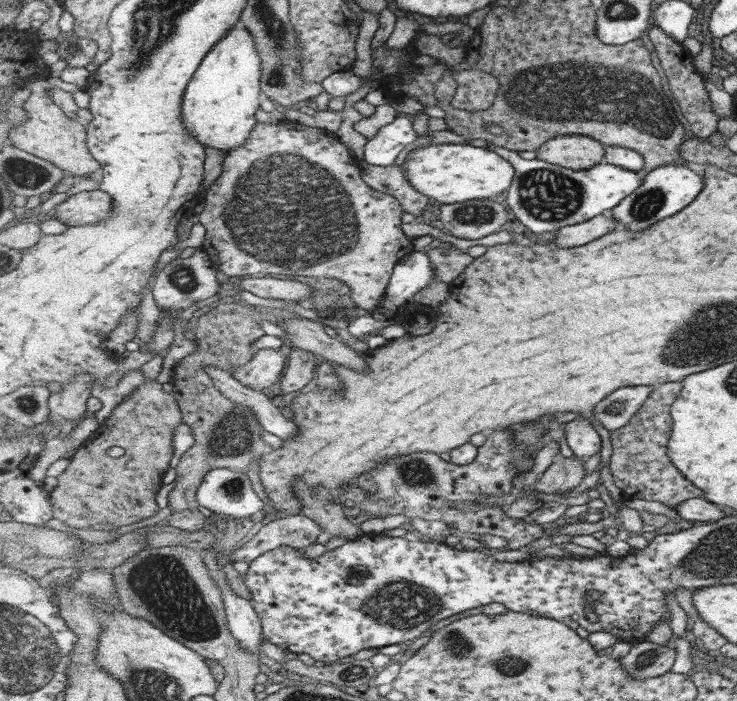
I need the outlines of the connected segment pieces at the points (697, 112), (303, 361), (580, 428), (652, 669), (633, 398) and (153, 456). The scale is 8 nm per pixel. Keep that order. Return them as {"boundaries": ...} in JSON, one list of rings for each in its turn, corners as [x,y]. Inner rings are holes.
{"boundaries":[[[[654,26],[644,38],[655,49],[657,63],[660,64],[664,76],[667,76],[668,88],[671,89],[672,96],[675,96],[683,116],[689,122],[693,135],[709,138],[717,132],[719,114],[713,110],[713,100],[709,96],[709,90],[704,82],[705,78],[693,62],[693,54],[659,26]]],[[[298,348],[286,351],[286,353],[287,368],[283,374],[284,378],[280,382],[280,389],[284,393],[282,403],[287,402],[291,396],[305,388],[313,380],[313,372],[317,370],[315,353]]],[[[579,416],[571,422],[566,422],[562,428],[564,428],[569,448],[577,457],[585,458],[586,461],[587,458],[601,452],[603,448],[601,434],[586,418]]],[[[643,640],[633,643],[632,649],[621,660],[632,678],[644,680],[671,673],[675,658],[677,650]]],[[[625,386],[605,397],[593,409],[595,420],[609,431],[623,428],[655,391],[654,386]]],[[[150,380],[139,386],[134,394],[118,406],[112,417],[103,421],[94,434],[83,442],[70,457],[65,472],[57,477],[57,486],[50,492],[54,518],[67,526],[86,529],[101,523],[112,524],[116,528],[155,516],[162,509],[157,504],[157,494],[163,484],[163,475],[175,456],[175,432],[181,422],[184,422],[184,418],[178,399],[171,392],[164,392],[163,384]],[[113,446],[125,449],[124,455],[117,458],[109,456],[107,452]]]]}

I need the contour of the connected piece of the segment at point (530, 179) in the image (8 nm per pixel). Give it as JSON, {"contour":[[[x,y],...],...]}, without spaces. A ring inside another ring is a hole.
{"contour":[[[495,143],[487,147],[514,164],[516,178],[507,192],[506,202],[514,216],[533,234],[558,233],[565,226],[587,222],[611,212],[643,185],[645,172],[629,171],[621,166],[603,162],[590,170],[572,170],[537,157],[521,158],[517,151],[507,150]]]}

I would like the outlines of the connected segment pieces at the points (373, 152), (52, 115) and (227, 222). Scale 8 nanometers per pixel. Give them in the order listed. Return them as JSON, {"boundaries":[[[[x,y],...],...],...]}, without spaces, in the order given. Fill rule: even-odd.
{"boundaries":[[[[399,115],[393,122],[383,125],[364,147],[363,160],[373,165],[393,165],[401,150],[413,144],[417,138],[413,119]]],[[[41,74],[29,79],[25,88],[29,89],[30,95],[21,107],[27,112],[27,119],[11,129],[8,143],[39,158],[51,161],[71,177],[84,178],[102,169],[101,162],[94,157],[88,146],[86,124],[78,118],[65,116],[65,112],[47,95],[46,75]]],[[[275,118],[270,123],[259,122],[252,131],[251,138],[245,146],[239,146],[226,154],[225,164],[221,177],[209,189],[208,196],[204,200],[205,211],[198,216],[199,223],[205,226],[207,239],[202,249],[209,254],[217,271],[227,276],[268,276],[269,274],[288,274],[292,276],[313,276],[315,278],[331,277],[347,284],[351,292],[351,299],[358,307],[367,313],[373,313],[383,302],[387,288],[390,286],[394,268],[415,250],[413,239],[407,238],[401,228],[401,216],[405,212],[397,198],[373,190],[367,186],[362,178],[361,161],[351,154],[351,150],[345,144],[339,142],[335,133],[322,128],[295,125],[295,122],[283,121]]]]}

